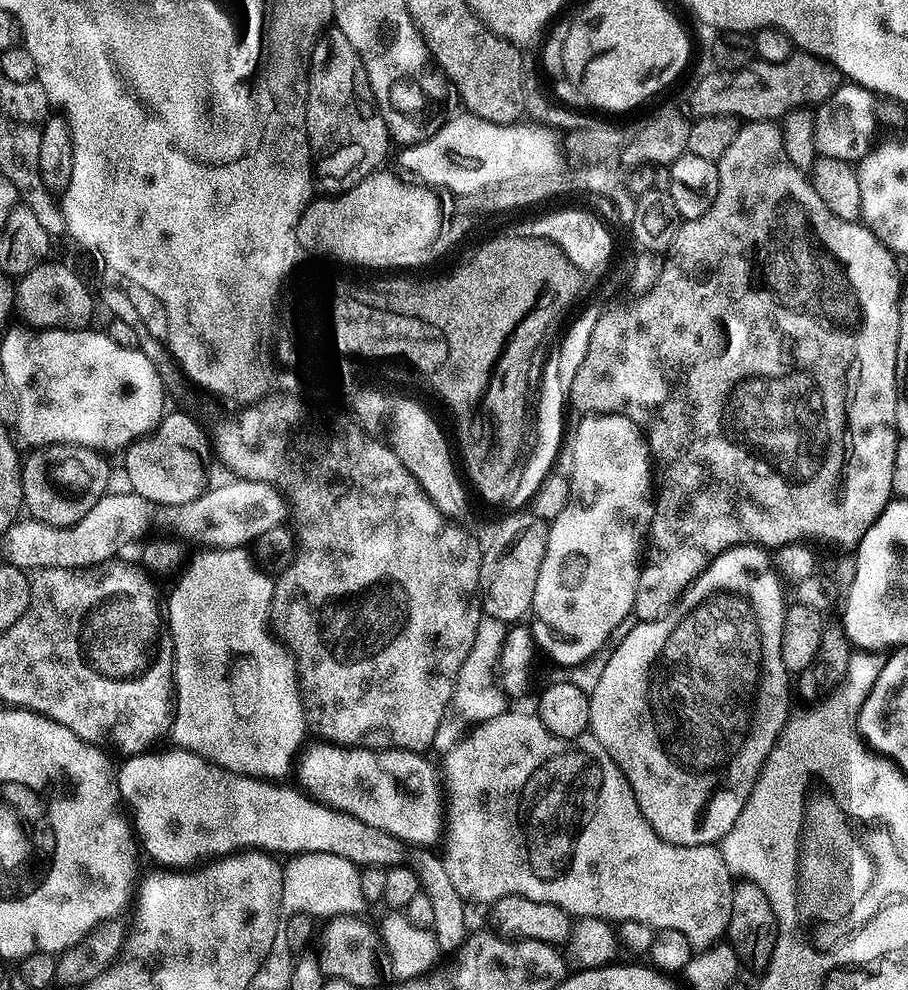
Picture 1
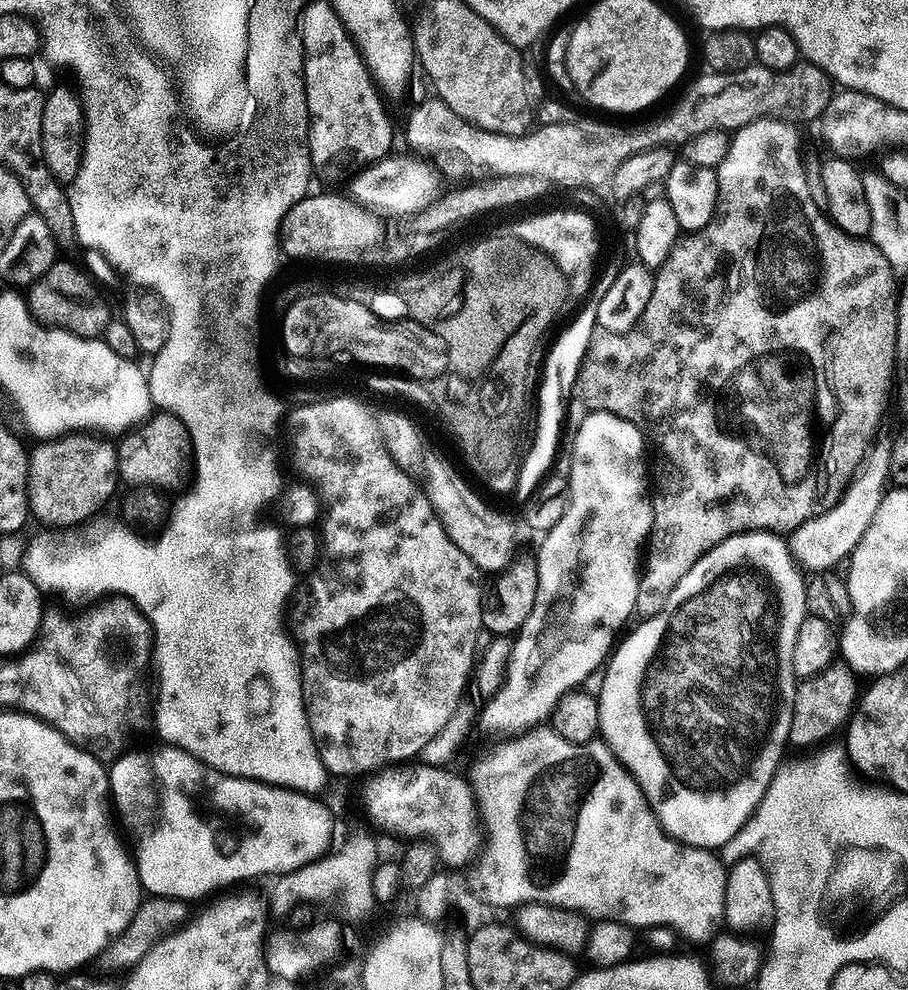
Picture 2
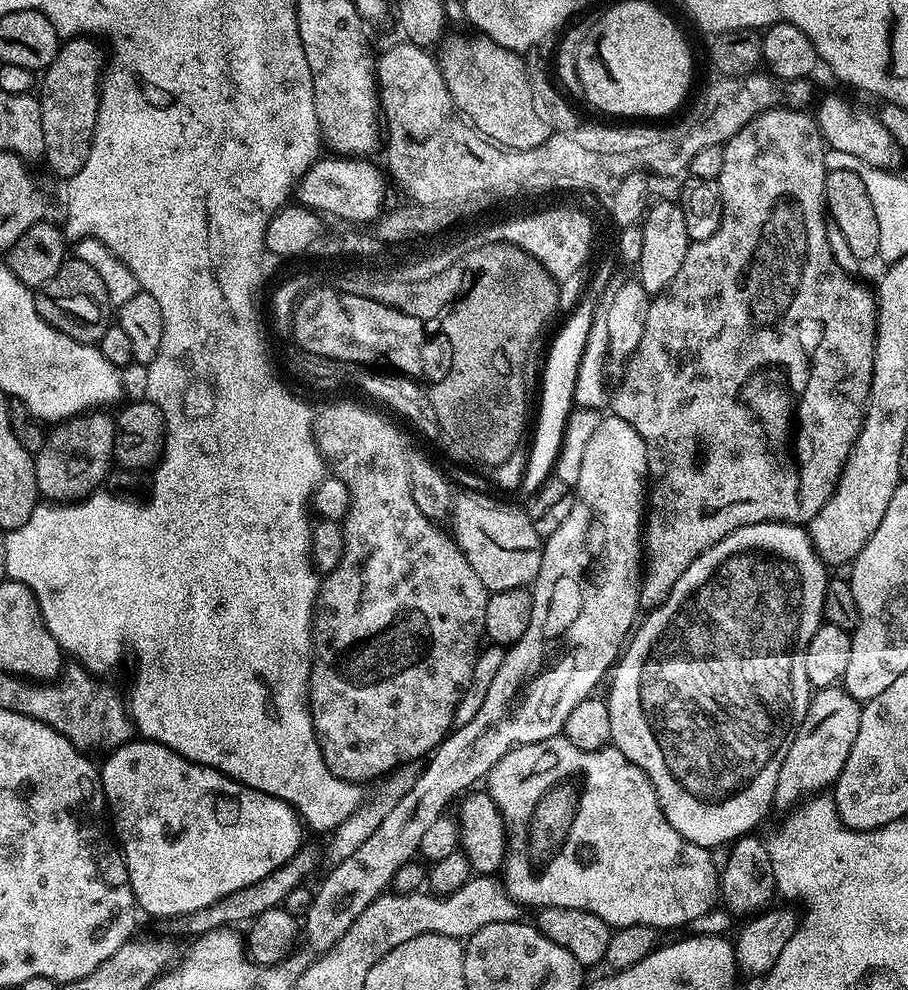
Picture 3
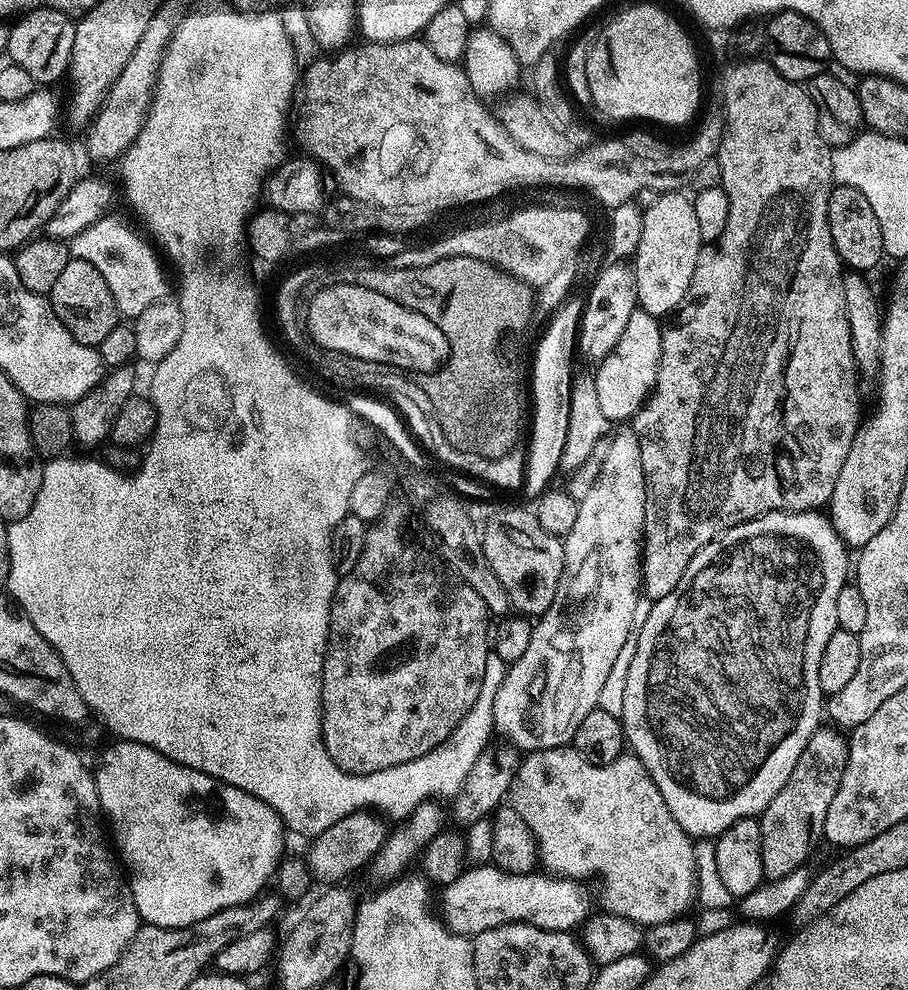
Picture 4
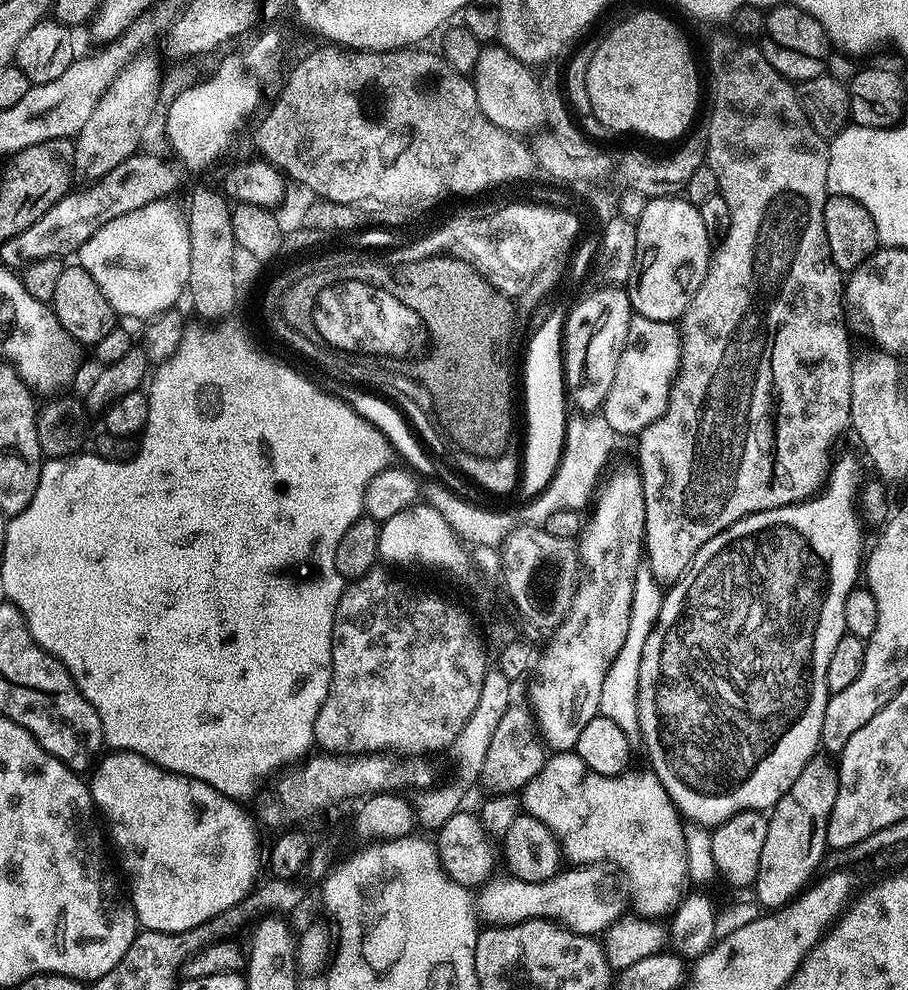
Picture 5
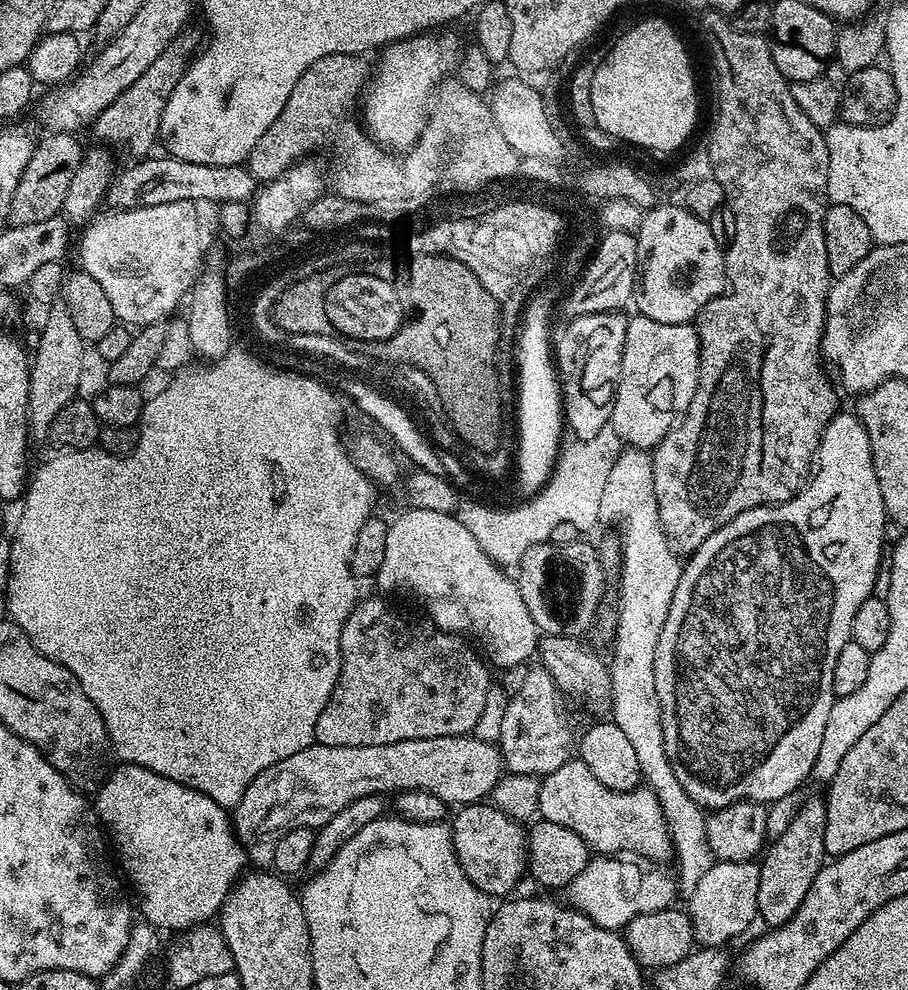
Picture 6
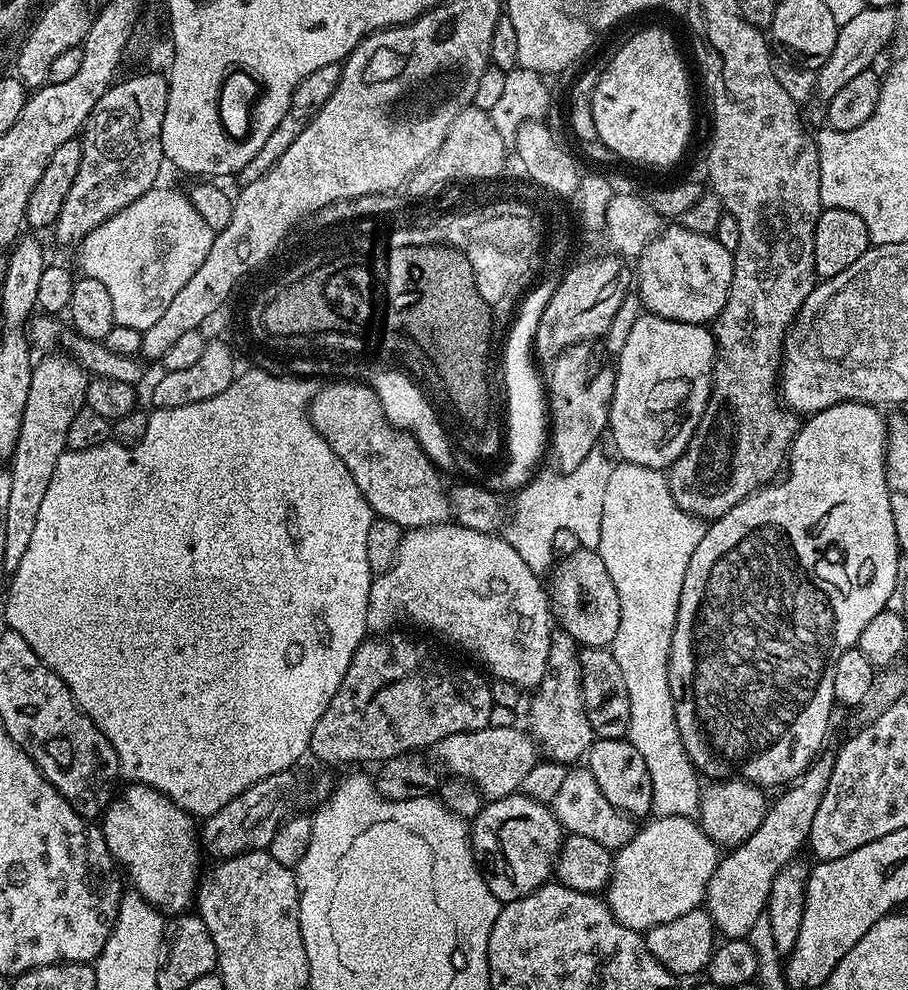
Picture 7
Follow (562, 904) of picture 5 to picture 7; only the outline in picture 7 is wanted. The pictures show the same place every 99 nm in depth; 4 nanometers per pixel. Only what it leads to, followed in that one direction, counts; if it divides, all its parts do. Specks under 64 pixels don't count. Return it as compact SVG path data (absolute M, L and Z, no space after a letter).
M656 816L648 822L645 828L637 827L636 833L615 849L612 877L606 889L606 903L614 918L641 934L701 907L710 878L722 859L721 849L693 817Z

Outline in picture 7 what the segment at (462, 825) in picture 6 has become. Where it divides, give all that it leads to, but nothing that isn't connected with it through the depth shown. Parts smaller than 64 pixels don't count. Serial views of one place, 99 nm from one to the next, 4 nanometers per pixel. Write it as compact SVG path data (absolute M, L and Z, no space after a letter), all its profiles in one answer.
M517 792L506 798L487 801L480 812L470 820L470 835L472 853L476 855L480 871L490 886L490 894L494 894L494 898L505 904L525 897L553 877L556 859L563 847L564 828L557 822L549 805L538 803L524 793Z

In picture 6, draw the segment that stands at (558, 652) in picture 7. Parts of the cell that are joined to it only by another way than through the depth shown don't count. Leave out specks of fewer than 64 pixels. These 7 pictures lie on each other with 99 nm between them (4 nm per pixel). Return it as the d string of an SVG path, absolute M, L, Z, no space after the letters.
M541 666L529 667L522 686L508 696L506 715L502 718L498 747L508 772L543 778L573 759L574 736L572 740L572 728L564 713L564 703L566 697L550 672Z

